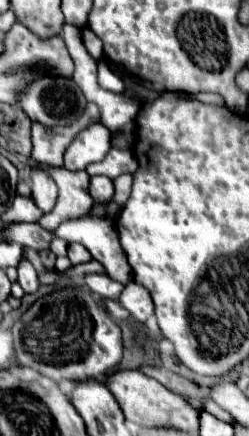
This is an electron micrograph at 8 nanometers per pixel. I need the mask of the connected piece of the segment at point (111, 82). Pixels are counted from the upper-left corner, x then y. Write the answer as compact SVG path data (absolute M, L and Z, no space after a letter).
M98 61L98 83L108 91L124 93L124 81L118 75L114 75L104 61Z

